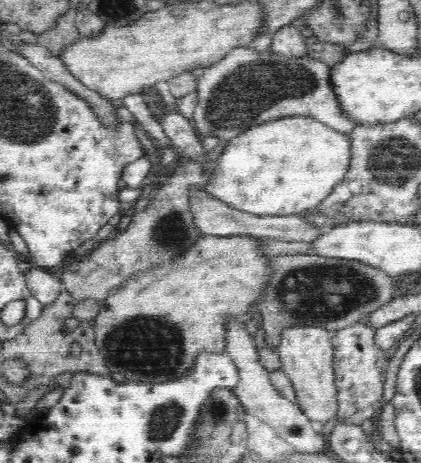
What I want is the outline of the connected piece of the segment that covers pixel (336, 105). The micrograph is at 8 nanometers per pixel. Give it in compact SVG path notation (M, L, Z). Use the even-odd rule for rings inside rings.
M251 47L237 48L227 53L218 63L204 67L203 75L198 79L197 106L191 121L193 127L204 138L217 136L218 140L230 141L245 129L271 122L277 117L285 117L303 113L322 121L323 124L337 129L341 133L350 133L357 121L349 117L338 100L331 82L331 67L317 59L271 54L271 51L257 51Z

